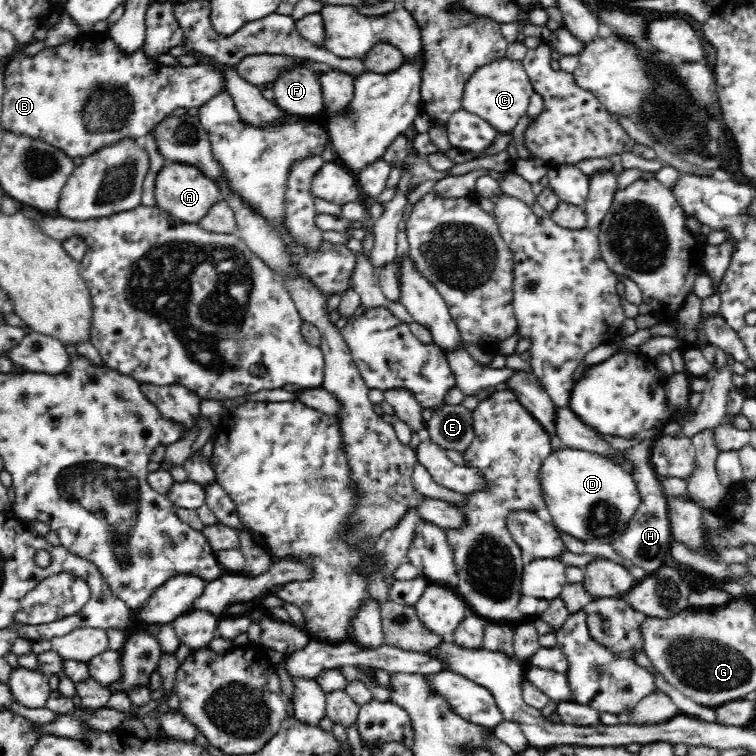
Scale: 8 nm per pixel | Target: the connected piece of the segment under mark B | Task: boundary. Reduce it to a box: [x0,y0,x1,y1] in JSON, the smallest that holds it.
[1,32,225,158]

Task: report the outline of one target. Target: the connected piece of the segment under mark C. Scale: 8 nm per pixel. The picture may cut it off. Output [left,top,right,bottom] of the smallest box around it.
[461,58,535,134]

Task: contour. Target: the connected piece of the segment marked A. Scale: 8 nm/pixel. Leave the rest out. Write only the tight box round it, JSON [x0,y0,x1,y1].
[155,163,222,224]

